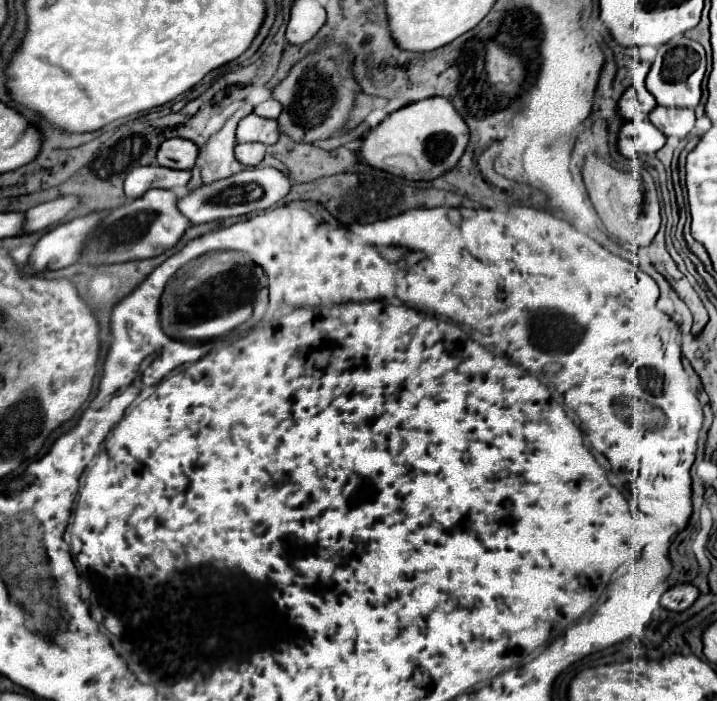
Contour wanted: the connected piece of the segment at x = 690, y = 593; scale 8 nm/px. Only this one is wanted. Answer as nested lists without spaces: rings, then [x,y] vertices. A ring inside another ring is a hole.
[[[676,583],[672,585],[660,599],[660,605],[668,611],[684,611],[688,609],[698,597],[698,589],[690,583]]]

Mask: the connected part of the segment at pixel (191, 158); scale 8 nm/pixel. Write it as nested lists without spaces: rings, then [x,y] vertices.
[[[168,139],[158,149],[158,163],[168,169],[192,169],[198,157],[198,145],[190,139]]]

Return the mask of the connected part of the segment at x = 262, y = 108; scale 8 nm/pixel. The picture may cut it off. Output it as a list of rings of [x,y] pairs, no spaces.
[[[268,99],[268,101],[264,101],[264,103],[260,103],[256,109],[254,109],[254,113],[256,115],[260,115],[260,117],[268,117],[268,119],[276,119],[278,115],[280,115],[280,111],[282,111],[282,105],[276,101],[276,99]]]

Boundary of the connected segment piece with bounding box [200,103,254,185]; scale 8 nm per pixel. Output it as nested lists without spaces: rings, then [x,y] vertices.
[[[244,103],[228,121],[226,125],[210,137],[206,147],[202,147],[200,157],[200,173],[202,181],[214,183],[220,179],[228,179],[234,175],[236,159],[234,159],[234,147],[236,147],[236,125],[240,119],[252,113],[252,105]]]

